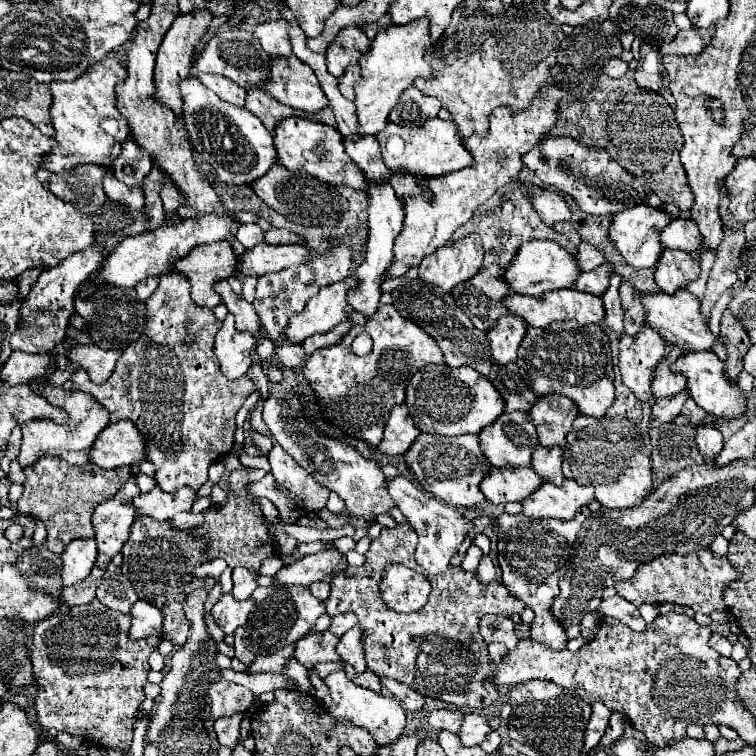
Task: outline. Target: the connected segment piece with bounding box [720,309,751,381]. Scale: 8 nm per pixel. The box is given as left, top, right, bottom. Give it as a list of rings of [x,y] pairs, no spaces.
[[[724,309],[722,319],[720,319],[720,331],[726,339],[726,351],[728,351],[728,361],[726,361],[726,373],[732,381],[738,381],[738,373],[743,370],[743,358],[751,346],[751,342],[744,325],[732,315],[732,311]]]

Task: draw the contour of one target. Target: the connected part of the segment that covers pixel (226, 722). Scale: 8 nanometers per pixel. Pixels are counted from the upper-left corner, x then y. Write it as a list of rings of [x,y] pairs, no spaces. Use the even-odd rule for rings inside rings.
[[[234,713],[230,717],[220,717],[214,723],[214,729],[216,729],[220,745],[228,745],[228,747],[236,745],[238,735],[240,735],[240,721],[242,721],[242,717],[244,717],[244,713]]]

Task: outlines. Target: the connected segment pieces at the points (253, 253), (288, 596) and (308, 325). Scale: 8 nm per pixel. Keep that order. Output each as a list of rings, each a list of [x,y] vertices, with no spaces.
[[[256,245],[244,253],[242,259],[238,259],[236,269],[244,275],[262,277],[268,273],[282,271],[296,263],[306,263],[312,259],[312,251],[304,245]]]
[[[258,587],[252,597],[256,599],[256,605],[252,607],[248,623],[234,633],[234,651],[244,665],[250,665],[258,655],[276,653],[284,645],[296,643],[310,633],[316,619],[324,613],[324,601],[314,597],[308,587]]]
[[[348,277],[340,283],[322,287],[318,295],[314,295],[302,313],[290,317],[290,325],[286,327],[286,337],[292,343],[302,343],[306,337],[314,333],[328,333],[338,323],[350,319],[354,307],[348,307],[348,293],[358,287],[354,277]]]

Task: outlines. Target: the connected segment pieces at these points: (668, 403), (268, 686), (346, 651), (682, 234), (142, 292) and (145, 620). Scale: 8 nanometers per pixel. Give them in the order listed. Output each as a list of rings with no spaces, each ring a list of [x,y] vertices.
[[[684,389],[680,395],[674,395],[672,399],[658,399],[656,407],[652,407],[652,421],[654,427],[660,423],[670,423],[674,421],[676,415],[680,415],[680,407],[688,399],[688,389]]]
[[[224,669],[220,671],[224,679],[228,681],[234,681],[238,685],[244,685],[248,687],[254,695],[260,695],[260,693],[266,693],[266,691],[274,691],[274,687],[292,687],[292,683],[288,681],[286,675],[282,673],[256,673],[256,675],[250,675],[250,673],[238,673],[234,669]]]
[[[352,627],[348,633],[344,633],[338,643],[338,653],[340,653],[342,661],[350,663],[358,673],[362,673],[366,669],[362,645],[364,645],[364,633],[360,633],[358,627]]]
[[[672,219],[672,223],[664,227],[660,241],[668,249],[694,253],[700,251],[702,235],[700,231],[696,231],[696,223],[692,223],[692,219]]]
[[[148,277],[146,281],[140,281],[140,283],[136,285],[138,299],[140,299],[140,301],[146,301],[146,299],[154,293],[156,287],[158,287],[158,277]]]
[[[138,601],[132,611],[132,627],[130,627],[130,639],[146,639],[150,635],[162,637],[162,623],[164,613],[148,601]]]

